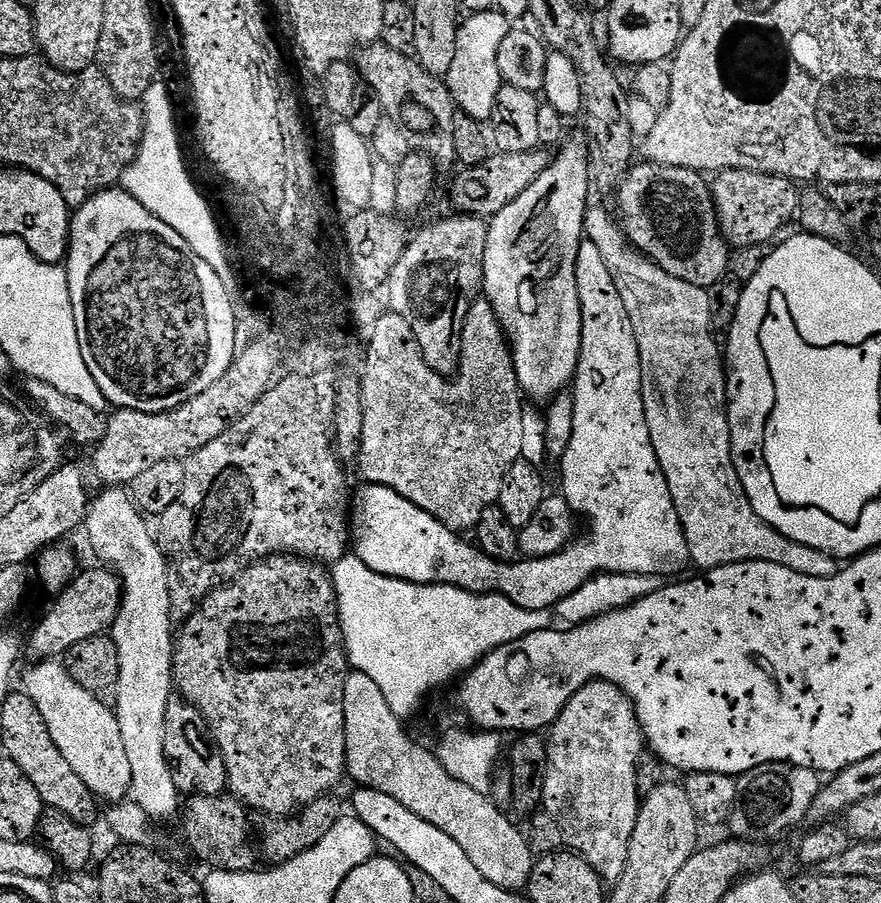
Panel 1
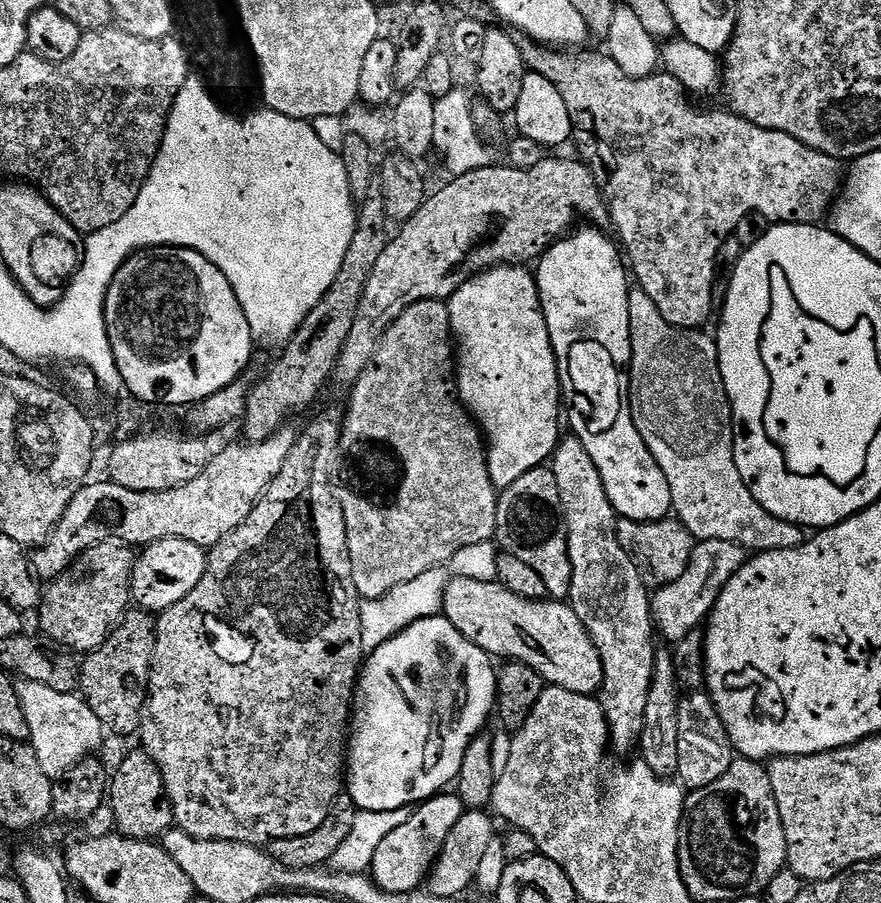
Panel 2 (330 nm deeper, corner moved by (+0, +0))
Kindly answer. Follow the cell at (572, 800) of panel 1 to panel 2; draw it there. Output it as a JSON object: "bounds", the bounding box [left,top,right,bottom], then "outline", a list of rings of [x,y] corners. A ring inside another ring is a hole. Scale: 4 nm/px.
{"bounds":[550,435,657,752],"outline":[[[565,435],[556,445],[550,457],[550,467],[554,474],[554,482],[558,482],[558,494],[562,498],[564,525],[568,531],[568,549],[570,550],[570,570],[572,585],[568,600],[574,614],[582,618],[582,626],[590,634],[598,654],[602,658],[602,674],[604,684],[599,690],[598,699],[604,707],[604,719],[608,721],[608,735],[613,749],[620,752],[633,751],[640,739],[642,730],[642,714],[646,710],[646,694],[650,690],[650,682],[654,674],[654,658],[657,645],[652,645],[654,625],[652,622],[652,598],[650,589],[645,584],[638,566],[622,550],[616,533],[617,515],[612,509],[610,498],[606,498],[606,490],[602,478],[598,474],[598,466],[594,466],[594,458],[586,454],[586,446],[576,436]]]}

